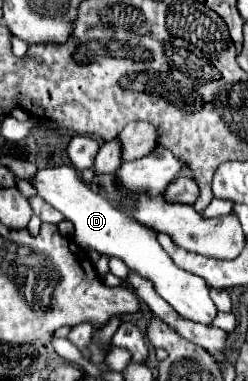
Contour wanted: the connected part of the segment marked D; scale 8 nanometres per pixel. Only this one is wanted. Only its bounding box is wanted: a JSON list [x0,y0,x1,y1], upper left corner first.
[29,166,217,326]

